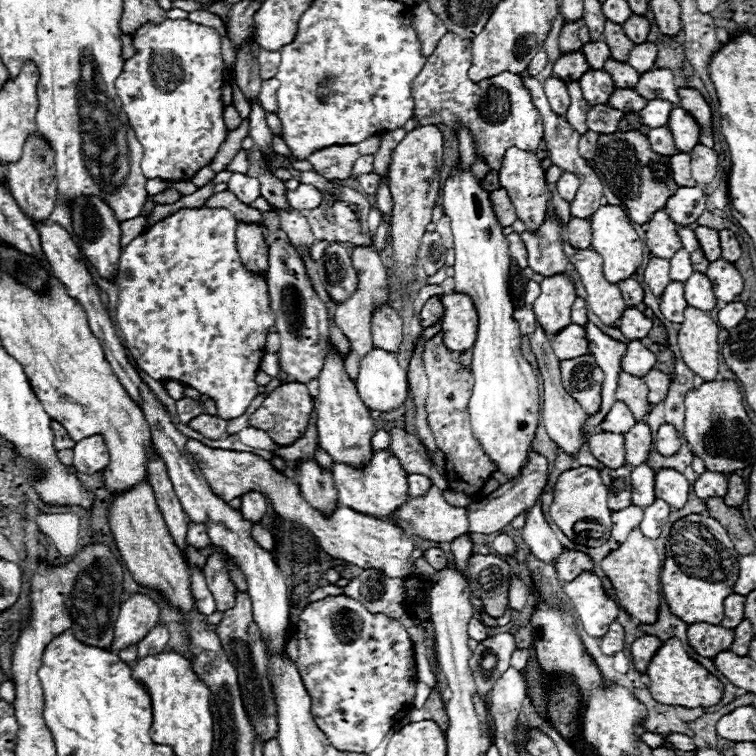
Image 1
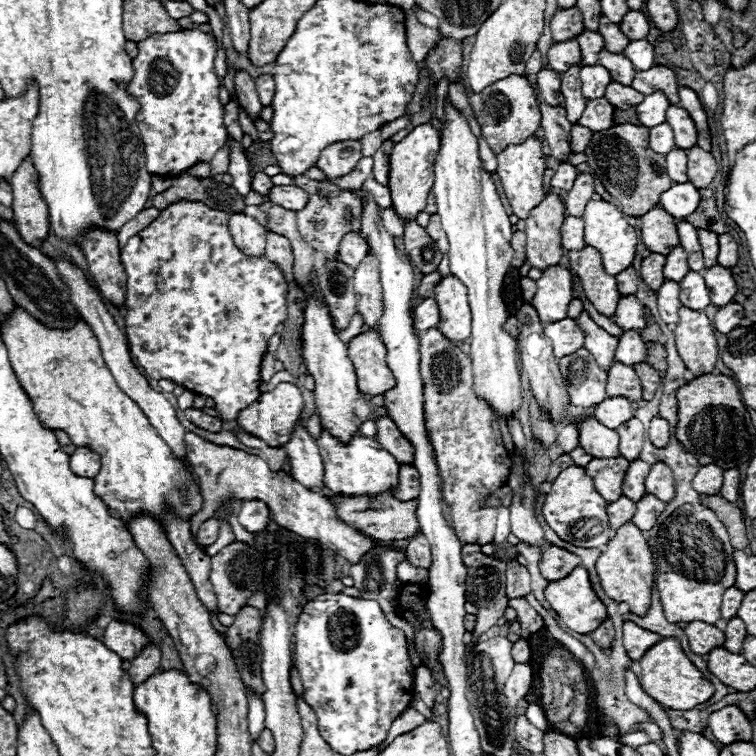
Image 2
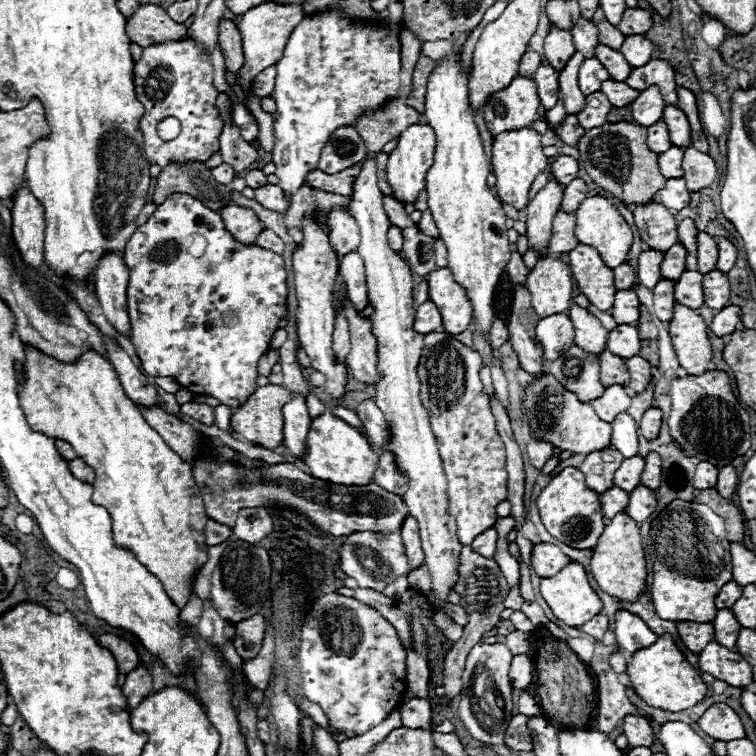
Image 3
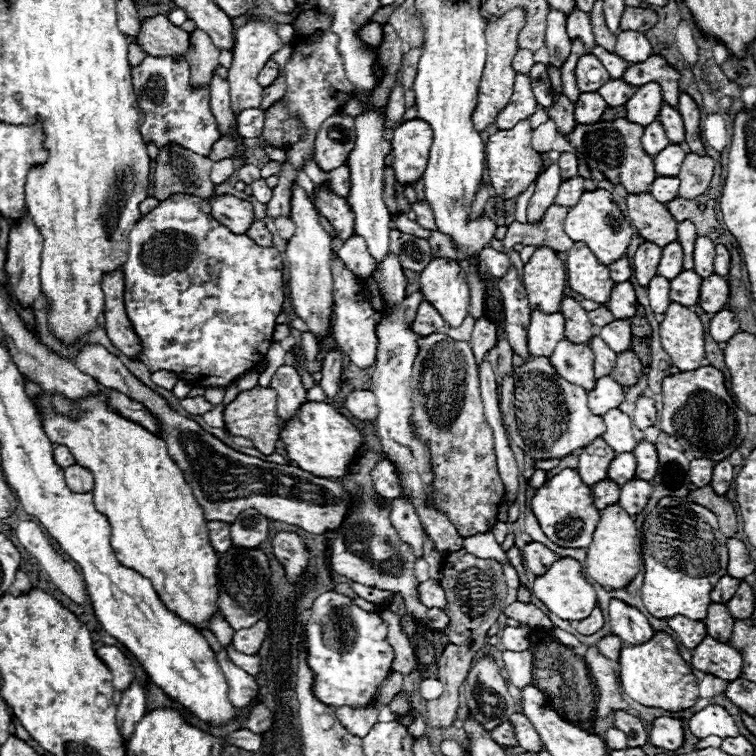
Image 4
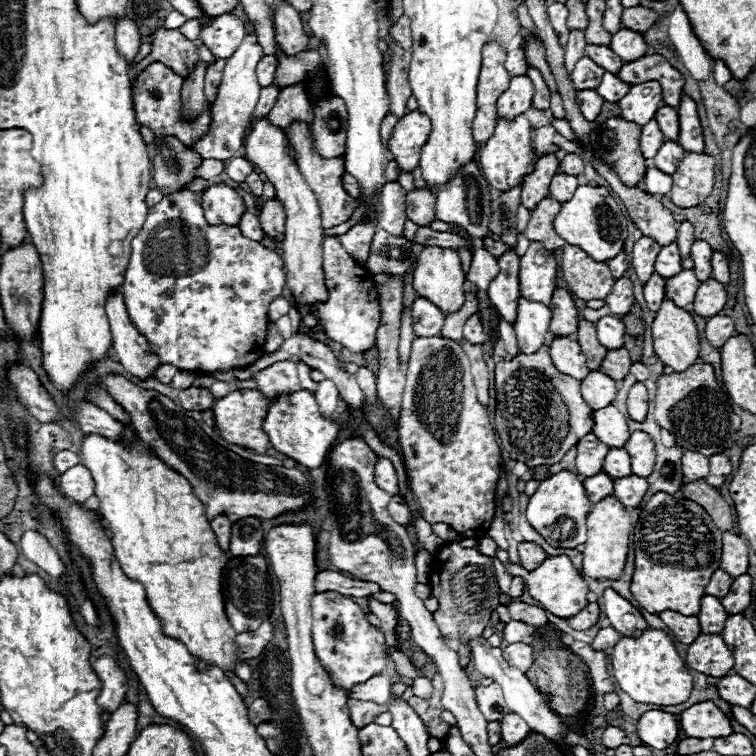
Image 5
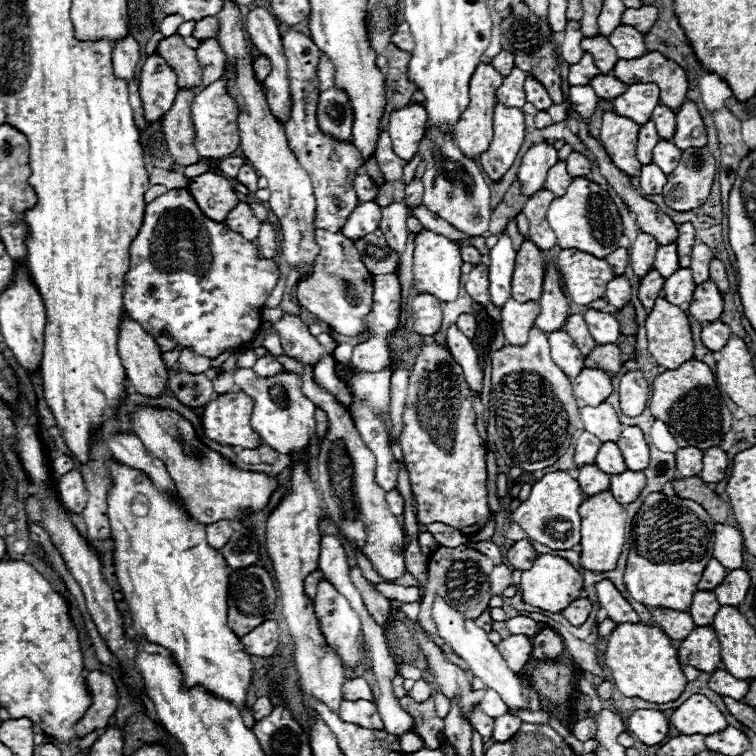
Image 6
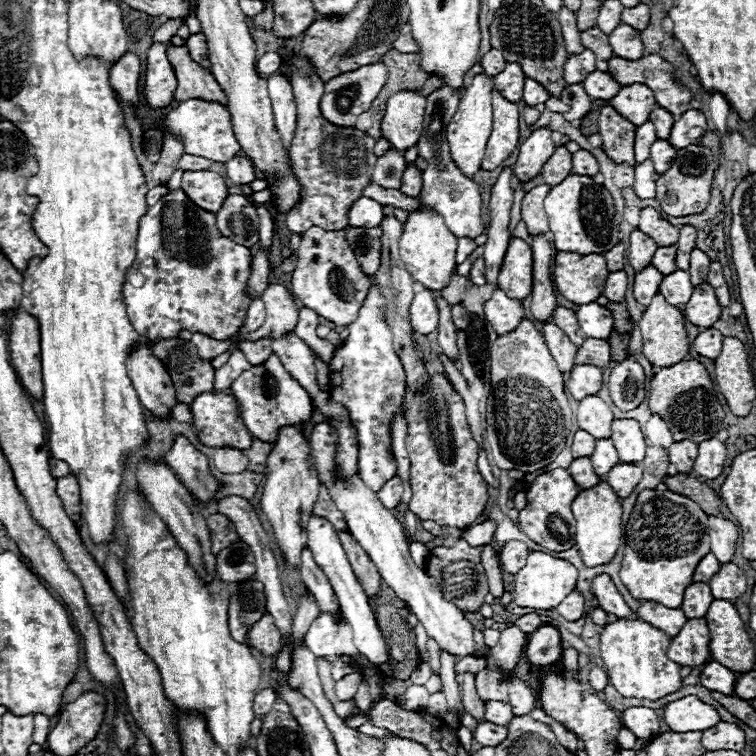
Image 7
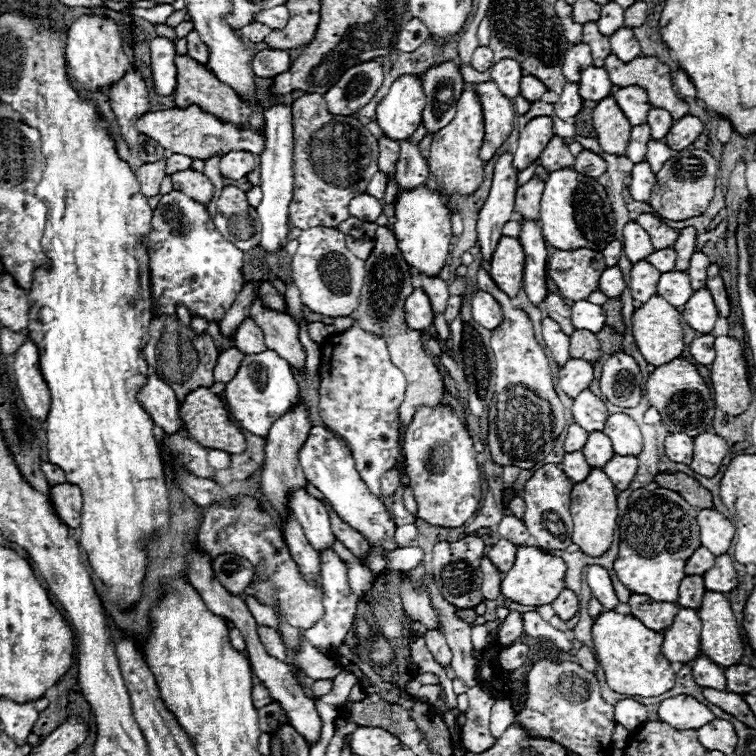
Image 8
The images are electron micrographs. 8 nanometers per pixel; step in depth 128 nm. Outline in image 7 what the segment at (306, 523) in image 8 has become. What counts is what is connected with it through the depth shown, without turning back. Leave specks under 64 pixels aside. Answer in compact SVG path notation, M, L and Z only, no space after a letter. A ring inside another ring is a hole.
M312 514L310 520L308 520L308 548L310 552L314 554L314 560L316 564L324 570L324 574L328 576L334 592L336 592L336 598L338 598L338 604L340 604L340 610L342 614L348 618L350 626L352 626L352 632L354 632L354 644L358 648L358 652L362 652L372 664L382 664L382 662L388 662L388 654L386 654L386 644L384 644L384 638L382 638L382 632L376 624L376 618L374 618L374 612L372 612L372 606L368 604L368 596L366 592L362 590L362 586L356 582L356 576L348 564L348 558L346 558L346 552L338 540L338 534L334 530L334 526L322 518L322 516L316 516Z

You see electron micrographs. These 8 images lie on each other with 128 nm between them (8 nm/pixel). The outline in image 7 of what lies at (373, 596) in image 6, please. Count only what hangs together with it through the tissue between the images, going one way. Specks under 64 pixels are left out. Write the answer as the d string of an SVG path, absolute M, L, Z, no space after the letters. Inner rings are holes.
M338 532L338 536L340 536L340 542L344 544L344 552L348 556L348 562L352 564L352 570L360 578L366 594L374 596L380 590L380 580L382 580L376 566L372 564L370 556L364 552L364 548L360 548L360 544L354 540L352 534Z

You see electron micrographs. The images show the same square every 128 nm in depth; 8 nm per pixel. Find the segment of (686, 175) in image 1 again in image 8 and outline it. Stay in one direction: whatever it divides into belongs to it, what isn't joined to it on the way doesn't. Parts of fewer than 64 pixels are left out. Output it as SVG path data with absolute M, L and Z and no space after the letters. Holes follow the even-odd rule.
M650 140L648 142L648 154L646 154L646 162L652 164L652 172L658 172L664 164L664 160L668 160L672 156L672 150L660 142L660 140Z

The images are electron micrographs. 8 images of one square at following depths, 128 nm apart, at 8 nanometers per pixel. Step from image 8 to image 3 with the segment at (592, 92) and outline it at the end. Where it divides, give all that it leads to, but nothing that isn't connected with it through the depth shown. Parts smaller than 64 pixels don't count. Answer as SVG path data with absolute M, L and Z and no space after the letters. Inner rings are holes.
M606 80L600 88L600 92L604 92L604 96L608 96L608 102L614 108L622 108L628 106L632 100L636 100L636 96L640 94L638 90L630 88L626 82L618 82L618 80Z

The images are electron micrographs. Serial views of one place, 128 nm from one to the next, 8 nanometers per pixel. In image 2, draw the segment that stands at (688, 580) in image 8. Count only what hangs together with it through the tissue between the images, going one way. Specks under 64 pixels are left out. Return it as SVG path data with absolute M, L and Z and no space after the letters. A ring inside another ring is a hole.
M734 616L724 626L724 648L728 648L728 652L740 652L744 636L746 636L746 626L738 616Z

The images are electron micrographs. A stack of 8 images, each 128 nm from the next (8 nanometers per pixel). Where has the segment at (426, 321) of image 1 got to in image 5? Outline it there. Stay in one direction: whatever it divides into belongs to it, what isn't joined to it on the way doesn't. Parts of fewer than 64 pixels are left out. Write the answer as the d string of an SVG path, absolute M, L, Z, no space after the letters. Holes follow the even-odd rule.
M426 298L412 302L412 322L416 336L438 336L444 326L444 312Z

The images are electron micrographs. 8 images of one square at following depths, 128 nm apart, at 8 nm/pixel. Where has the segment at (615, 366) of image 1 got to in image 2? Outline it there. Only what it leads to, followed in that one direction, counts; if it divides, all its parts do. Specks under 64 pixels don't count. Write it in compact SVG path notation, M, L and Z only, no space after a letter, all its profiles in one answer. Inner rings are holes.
M584 310L578 318L576 324L580 324L580 328L584 328L584 348L594 356L594 360L598 362L600 368L608 370L612 360L614 360L614 352L618 346L618 338L610 336L606 330L602 330ZM560 426L556 444L560 446L562 454L568 454L570 450L574 450L578 446L578 432L576 432L576 428L574 426Z

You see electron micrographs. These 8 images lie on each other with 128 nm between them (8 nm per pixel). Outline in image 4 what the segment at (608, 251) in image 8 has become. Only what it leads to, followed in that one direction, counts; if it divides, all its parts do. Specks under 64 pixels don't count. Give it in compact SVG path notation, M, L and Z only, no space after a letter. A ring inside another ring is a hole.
M626 256L612 262L608 268L610 268L610 276L614 282L624 282L624 280L630 280L630 276L632 276L632 268L630 268L630 262Z

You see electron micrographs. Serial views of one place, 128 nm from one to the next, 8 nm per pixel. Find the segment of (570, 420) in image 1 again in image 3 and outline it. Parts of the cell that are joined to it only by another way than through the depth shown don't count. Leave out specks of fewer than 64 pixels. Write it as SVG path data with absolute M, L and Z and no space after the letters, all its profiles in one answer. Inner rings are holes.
M514 284L512 286L512 312L508 320L508 332L510 332L508 342L512 344L520 360L520 366L530 374L540 374L542 362L544 362L542 348L534 336L536 320L540 320L540 316L534 312L530 304L528 290L520 284Z

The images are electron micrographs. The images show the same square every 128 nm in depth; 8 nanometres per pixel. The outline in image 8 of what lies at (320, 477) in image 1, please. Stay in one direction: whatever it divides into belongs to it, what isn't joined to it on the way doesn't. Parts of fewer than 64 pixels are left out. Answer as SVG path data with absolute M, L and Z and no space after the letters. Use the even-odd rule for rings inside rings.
M252 318L242 320L242 324L236 332L236 338L234 338L234 346L238 346L244 354L258 354L258 352L266 350L262 330L256 326L256 322Z

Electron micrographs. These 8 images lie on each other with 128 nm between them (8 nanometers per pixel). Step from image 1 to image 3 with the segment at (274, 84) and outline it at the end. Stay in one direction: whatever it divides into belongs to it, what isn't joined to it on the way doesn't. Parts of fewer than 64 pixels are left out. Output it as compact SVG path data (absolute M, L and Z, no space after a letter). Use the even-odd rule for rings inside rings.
M268 66L264 72L260 72L260 74L254 78L254 94L256 94L258 98L270 96L272 90L274 90L274 80L276 80L276 68L274 68L274 66Z

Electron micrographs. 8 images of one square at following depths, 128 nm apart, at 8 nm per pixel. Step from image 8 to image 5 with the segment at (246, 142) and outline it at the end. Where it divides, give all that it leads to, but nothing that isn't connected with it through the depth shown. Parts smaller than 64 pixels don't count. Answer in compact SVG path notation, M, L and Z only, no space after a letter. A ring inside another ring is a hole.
M254 32L244 36L242 44L238 46L238 50L228 58L226 66L224 66L224 74L220 80L220 88L216 94L216 100L212 104L208 104L210 112L212 112L212 124L208 130L208 136L202 136L196 144L194 150L202 156L202 158L216 158L216 160L228 160L232 158L244 140L244 132L250 124L252 112L258 104L258 94L260 94L260 86L256 82L256 64L260 62L260 58L264 56L262 48L256 42Z

